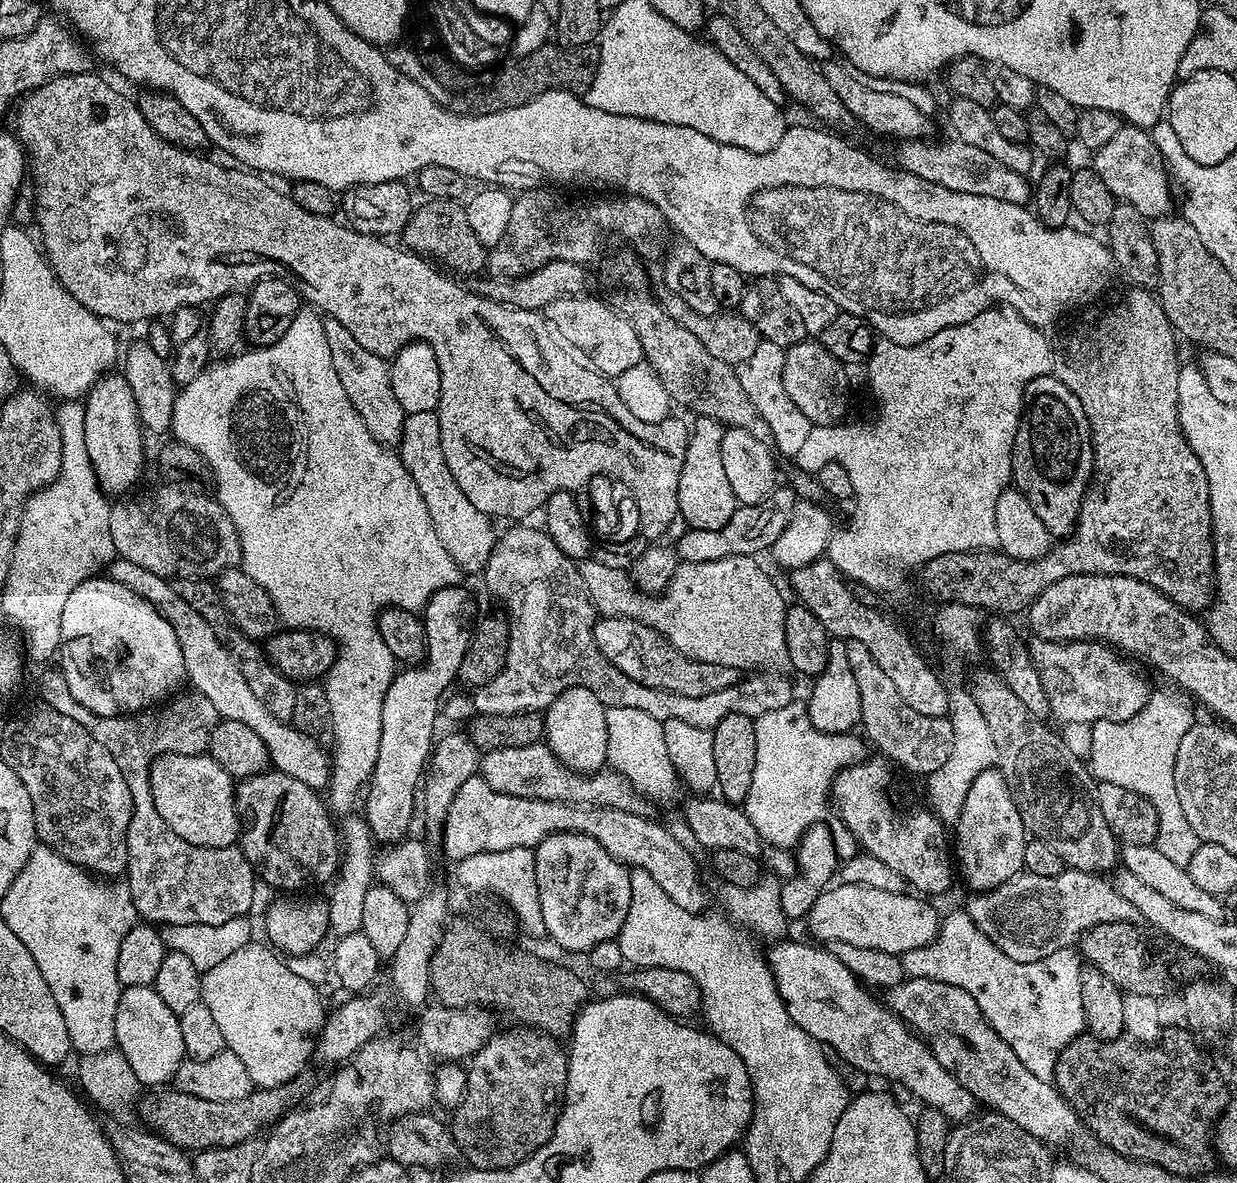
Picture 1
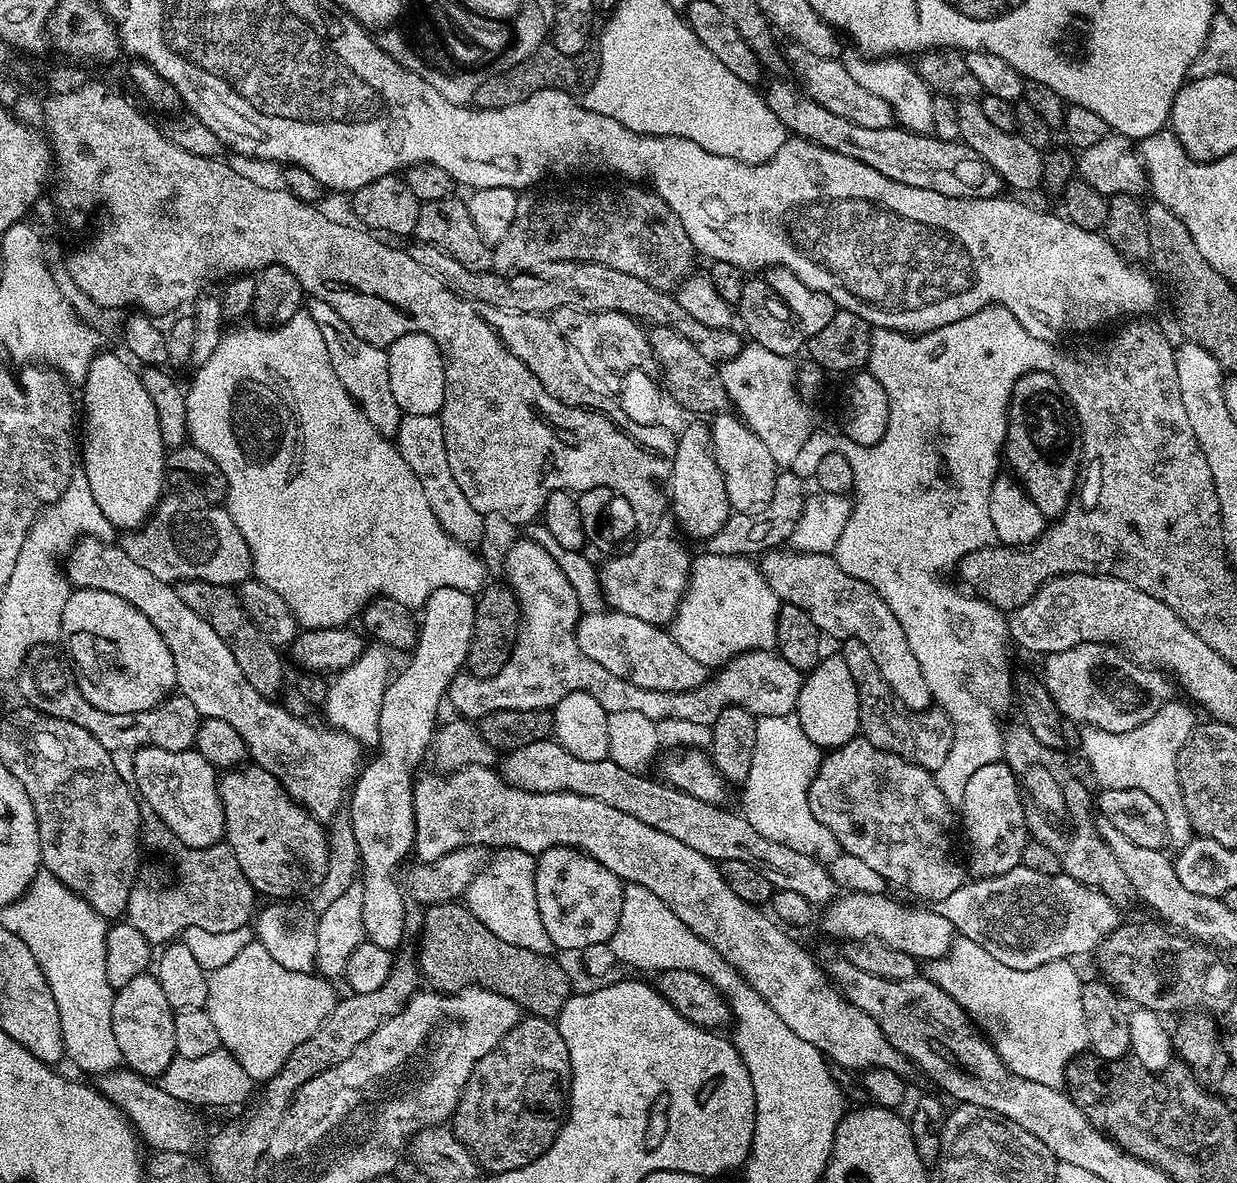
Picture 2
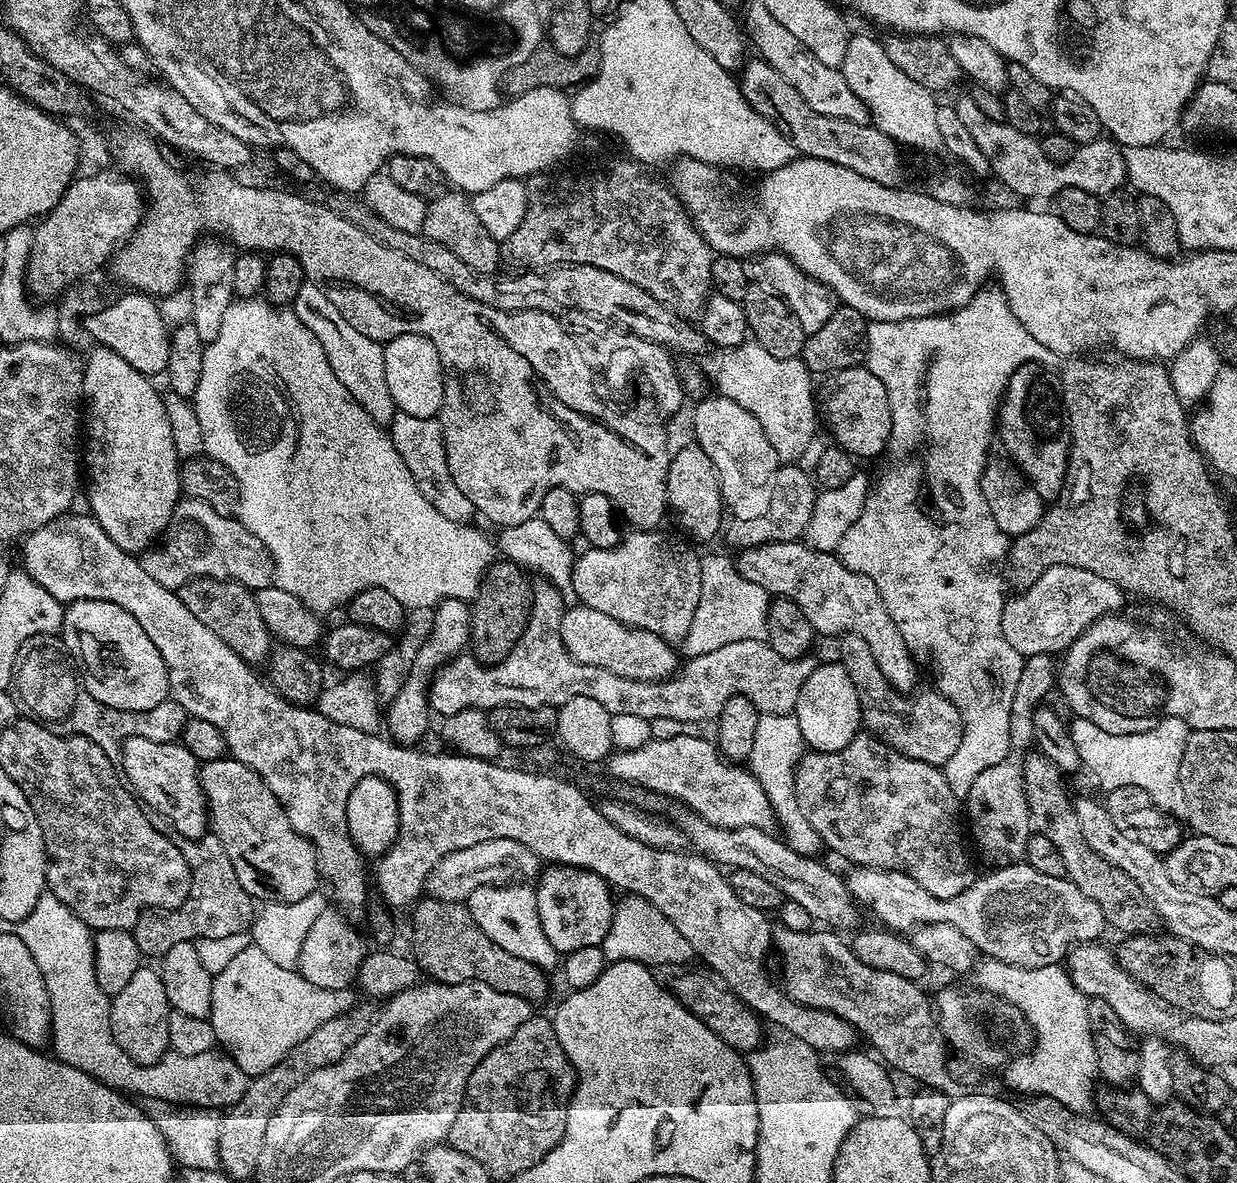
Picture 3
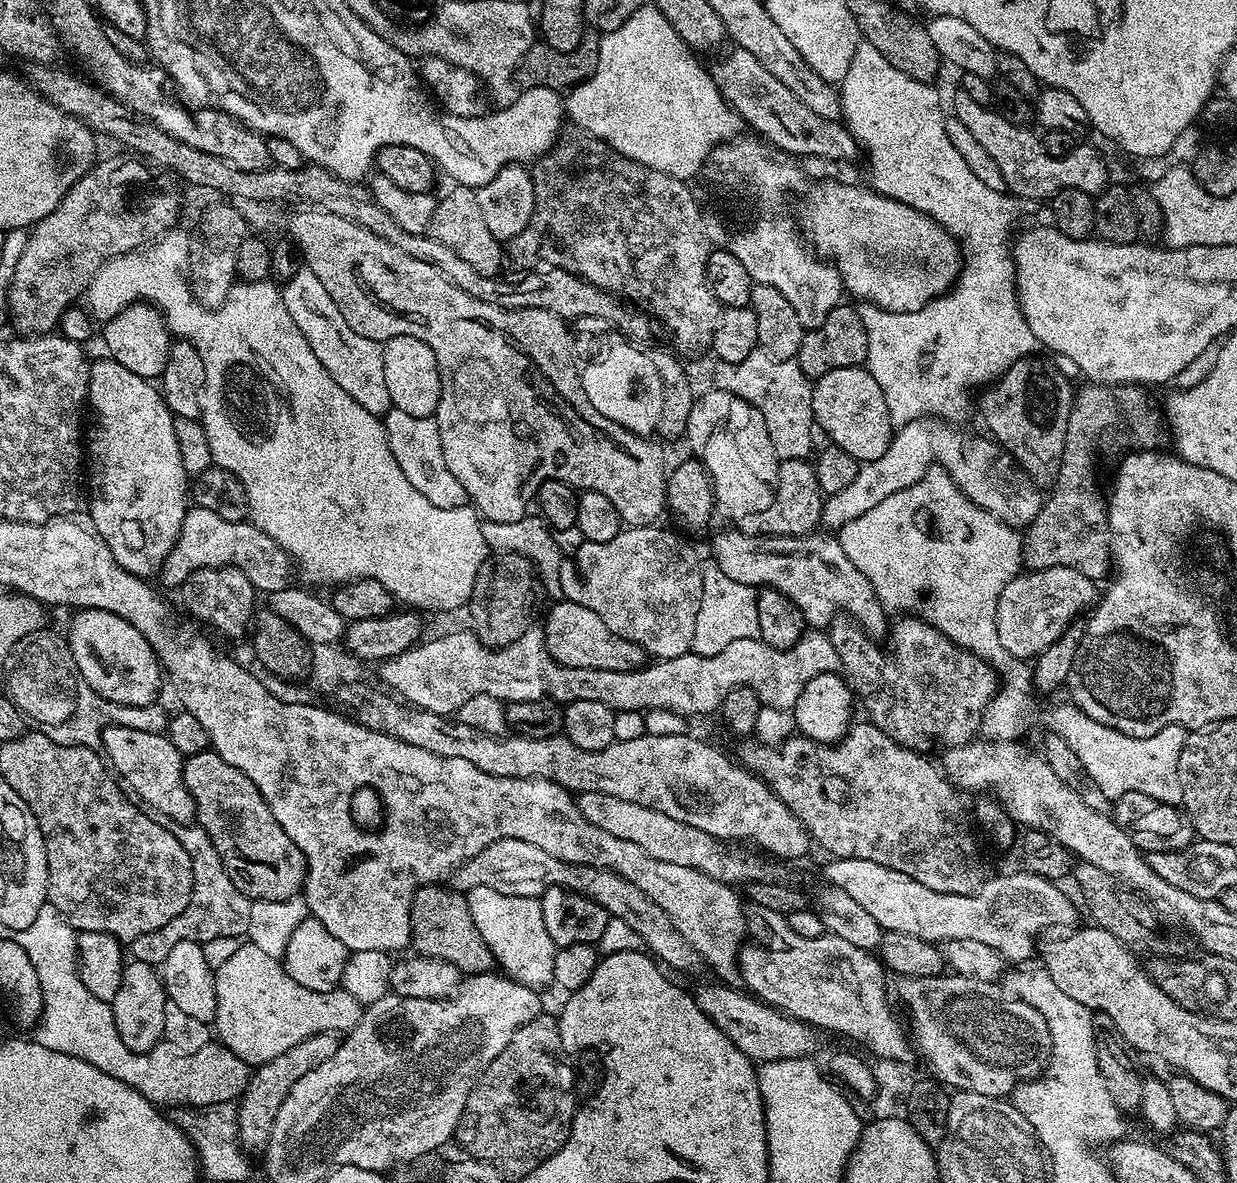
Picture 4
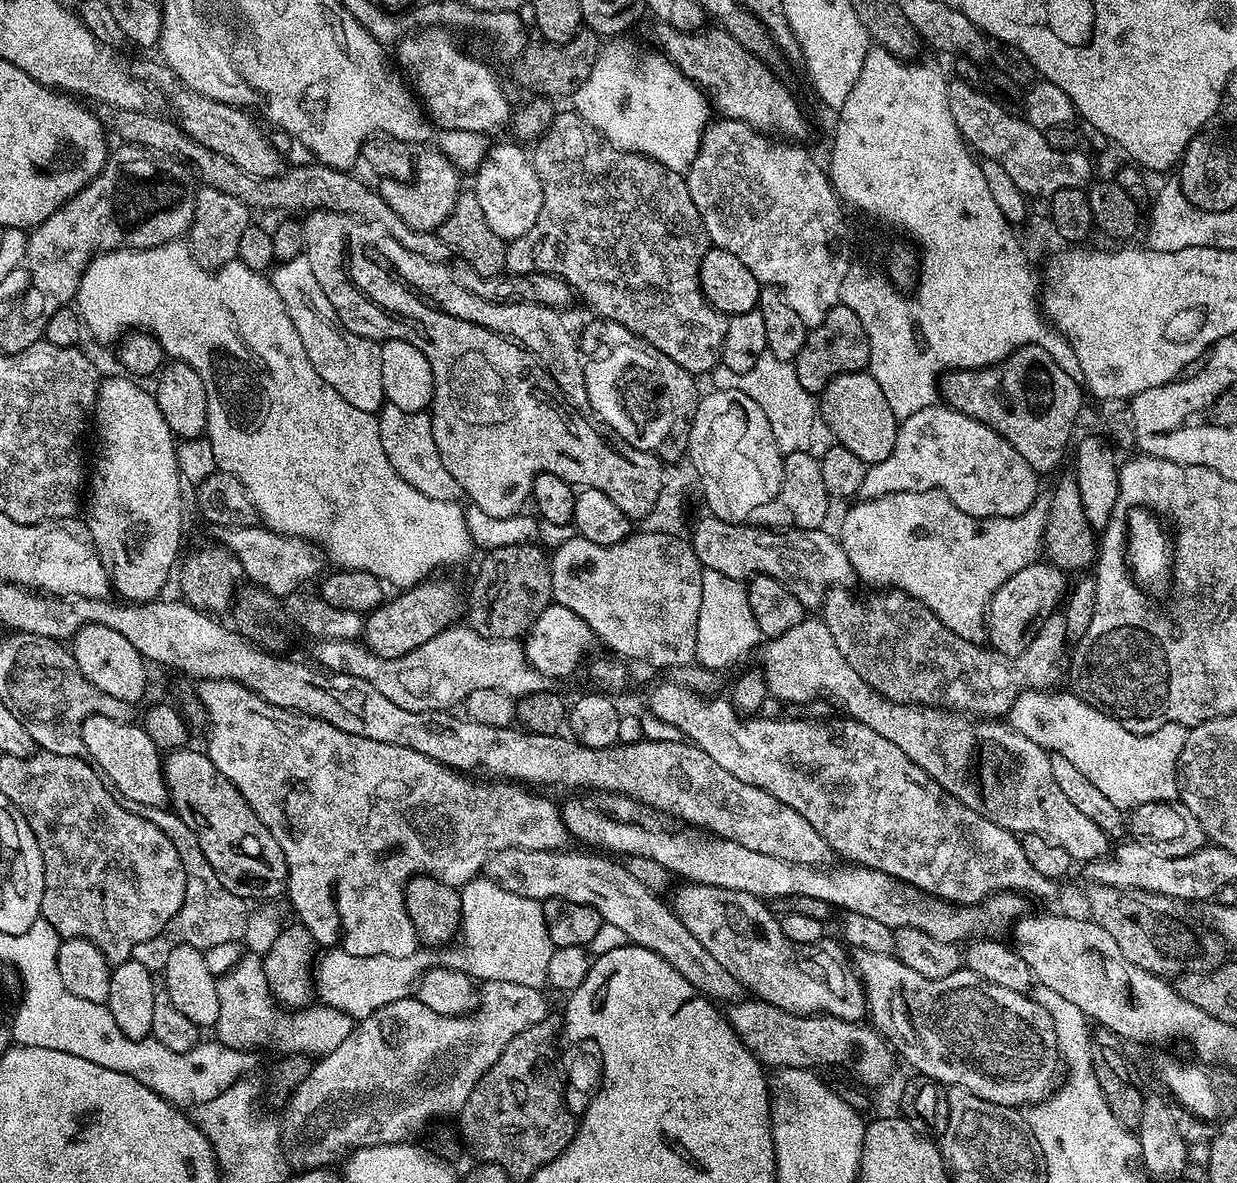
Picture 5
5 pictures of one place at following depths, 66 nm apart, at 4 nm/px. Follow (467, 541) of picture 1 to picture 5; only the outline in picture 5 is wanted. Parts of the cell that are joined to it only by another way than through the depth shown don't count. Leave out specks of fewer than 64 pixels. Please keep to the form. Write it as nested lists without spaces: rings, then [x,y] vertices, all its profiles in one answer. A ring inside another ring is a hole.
[[[385,403],[378,413],[378,423],[382,442],[380,448],[386,450],[388,464],[414,486],[421,496],[434,498],[437,504],[450,504],[461,499],[462,493],[458,482],[454,482],[454,474],[442,466],[442,454],[438,454],[438,446],[434,446],[432,418],[427,411],[407,413],[396,406]]]

